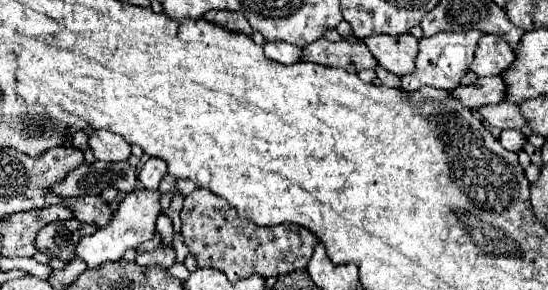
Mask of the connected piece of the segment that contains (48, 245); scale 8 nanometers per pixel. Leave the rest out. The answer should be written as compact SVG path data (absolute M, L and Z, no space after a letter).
M77 219L49 223L37 235L37 251L43 251L49 257L57 257L69 263L75 259L75 247L79 239L85 235L93 235L95 231L97 225L81 223Z

